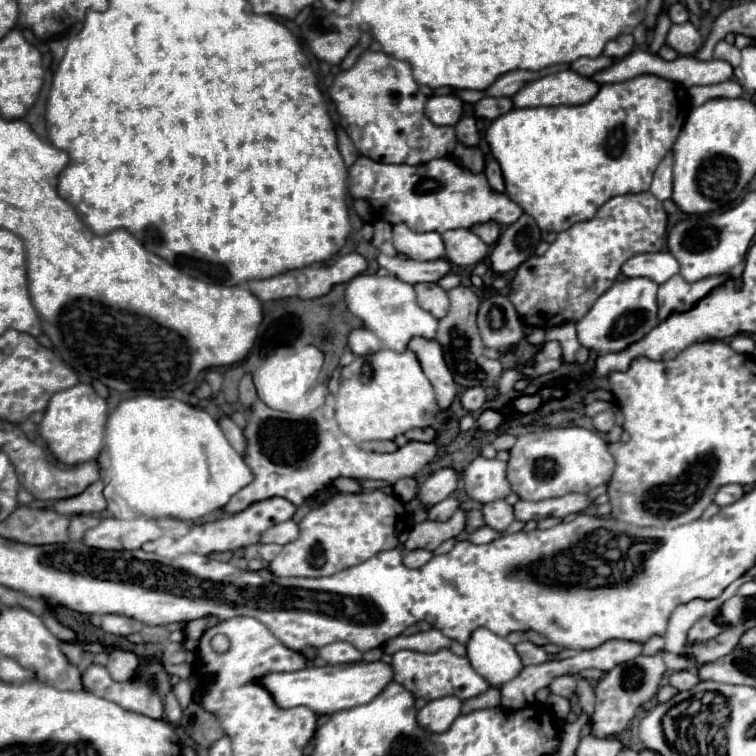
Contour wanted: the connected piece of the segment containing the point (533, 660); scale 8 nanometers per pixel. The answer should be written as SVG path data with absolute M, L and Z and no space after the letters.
M524 643L524 645L516 645L516 651L522 659L524 665L538 665L538 663L544 663L548 661L548 655L542 647L534 645L534 643Z

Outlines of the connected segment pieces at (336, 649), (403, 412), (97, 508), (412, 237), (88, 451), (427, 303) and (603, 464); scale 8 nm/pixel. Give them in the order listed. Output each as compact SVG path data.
M332 643L322 649L318 649L318 655L328 663L328 665L342 665L342 663L354 663L362 659L362 653L350 645L350 643Z
M382 349L366 359L356 357L350 365L342 367L340 389L336 393L336 421L350 439L394 439L416 427L434 427L440 419L438 415L434 389L410 349L402 355Z
M96 481L92 483L84 493L70 497L70 499L62 499L54 503L54 509L62 515L76 515L76 513L100 513L106 509L106 499L102 495L104 489L104 481Z
M404 223L394 225L392 243L400 255L416 261L432 261L444 257L444 243L440 233L416 233Z
M78 383L70 389L58 391L52 395L44 419L40 423L40 435L44 437L48 449L54 457L64 465L78 465L98 457L104 439L104 425L106 425L108 407L106 401L86 383Z
M418 283L418 285L414 285L414 291L418 297L418 305L422 309L430 311L438 319L442 319L442 315L446 315L450 303L448 303L446 291L438 283Z
M560 427L522 435L510 449L508 461L508 479L512 491L526 501L542 501L562 497L566 493L586 495L590 489L608 483L612 471L614 457L610 455L606 441L596 431L582 427Z

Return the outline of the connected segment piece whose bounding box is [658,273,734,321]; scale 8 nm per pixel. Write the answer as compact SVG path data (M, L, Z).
M726 273L726 275L706 277L696 283L686 283L680 275L670 277L658 289L658 305L660 305L658 317L660 317L660 321L668 319L672 313L690 311L700 299L710 295L714 289L718 289L720 285L724 285L732 277L734 277L732 273Z

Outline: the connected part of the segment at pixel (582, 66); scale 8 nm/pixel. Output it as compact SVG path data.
M600 55L600 57L594 57L594 59L590 59L590 57L576 59L570 65L570 69L576 71L576 73L580 73L580 75L584 75L584 77L590 77L590 75L594 75L594 73L610 67L610 65L612 65L612 59L606 57L606 55Z

